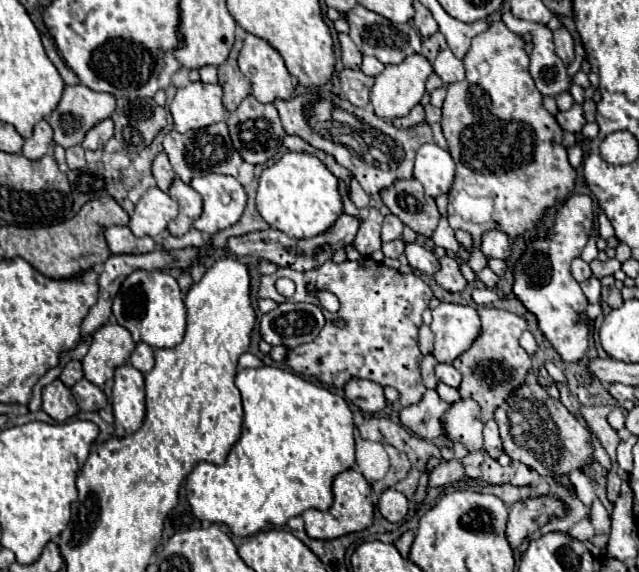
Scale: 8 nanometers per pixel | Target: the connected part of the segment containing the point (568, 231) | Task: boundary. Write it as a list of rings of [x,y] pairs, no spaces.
[[[572,195],[556,213],[556,225],[552,239],[532,241],[514,267],[514,289],[512,293],[524,303],[528,311],[538,317],[538,325],[554,349],[564,361],[580,361],[588,347],[588,319],[586,319],[586,297],[578,281],[570,273],[572,259],[580,257],[588,235],[594,227],[592,199],[588,195]]]

